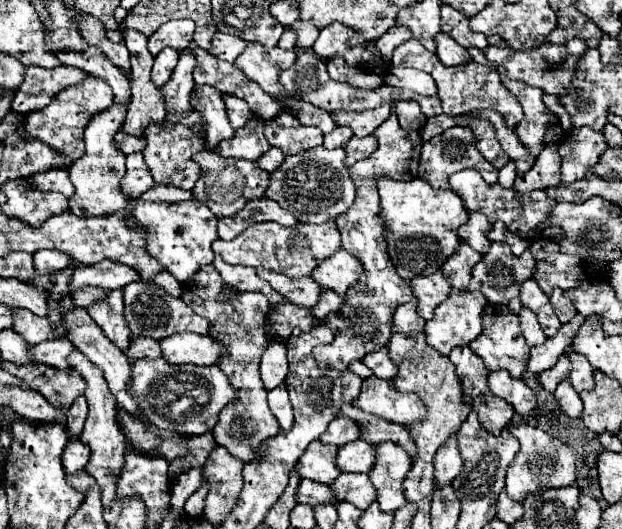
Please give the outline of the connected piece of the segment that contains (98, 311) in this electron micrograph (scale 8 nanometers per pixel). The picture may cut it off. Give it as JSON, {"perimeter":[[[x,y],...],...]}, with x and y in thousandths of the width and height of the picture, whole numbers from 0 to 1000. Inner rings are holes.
{"perimeter":[[[177,548],[164,571],[154,571],[141,582],[141,594],[164,620],[167,635],[174,635],[174,643],[180,643],[180,650],[186,650],[196,665],[206,662],[209,628],[206,628],[206,612],[199,605],[196,548]]]}

